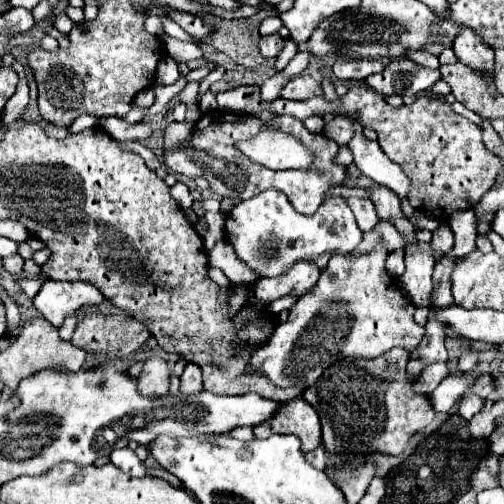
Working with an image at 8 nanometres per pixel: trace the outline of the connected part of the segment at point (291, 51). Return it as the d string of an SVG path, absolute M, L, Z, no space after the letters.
M286 38L286 42L284 42L284 48L280 50L280 54L278 54L278 60L276 60L276 70L282 70L294 56L296 56L296 52L298 52L298 44L294 42L294 40L290 40L290 38Z

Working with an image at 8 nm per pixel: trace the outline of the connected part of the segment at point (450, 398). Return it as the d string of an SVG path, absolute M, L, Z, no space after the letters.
M464 372L460 375L451 375L445 377L436 390L432 392L430 400L432 400L432 406L436 412L450 412L462 398L462 394L474 384L478 376L472 374L472 372Z

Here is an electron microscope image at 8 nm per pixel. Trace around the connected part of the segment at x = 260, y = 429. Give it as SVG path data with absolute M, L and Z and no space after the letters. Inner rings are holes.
M296 398L292 402L282 404L272 418L258 424L254 430L256 438L268 438L270 434L294 434L302 440L302 452L310 452L322 444L320 420L316 410L304 402L304 398Z

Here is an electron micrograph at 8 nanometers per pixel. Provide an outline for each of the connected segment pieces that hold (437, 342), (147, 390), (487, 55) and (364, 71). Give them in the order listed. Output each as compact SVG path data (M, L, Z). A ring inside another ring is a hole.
M434 316L426 324L426 334L420 342L418 358L410 358L408 362L408 374L416 380L422 372L424 366L434 364L434 362L446 362L446 348L444 348L444 338L446 338L446 324L436 320Z
M152 356L146 360L142 374L138 376L140 394L156 394L166 396L170 388L170 366L164 358Z
M460 26L452 50L458 60L472 66L474 70L482 70L486 74L494 72L494 50L472 28Z
M336 60L332 72L338 80L358 80L364 82L368 76L382 72L384 64L380 60Z

